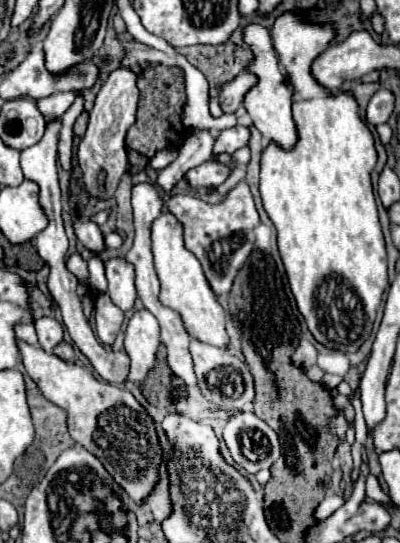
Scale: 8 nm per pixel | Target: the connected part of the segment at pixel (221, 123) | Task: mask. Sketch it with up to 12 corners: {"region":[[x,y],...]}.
{"region":[[185,86],[181,122],[187,130],[225,130],[235,116],[211,118],[209,100],[199,100],[199,86]]}

